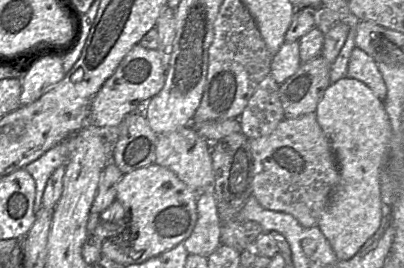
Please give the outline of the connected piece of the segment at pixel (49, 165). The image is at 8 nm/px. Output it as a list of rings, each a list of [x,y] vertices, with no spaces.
[[[61,141],[50,150],[46,151],[37,160],[26,165],[24,169],[31,174],[35,181],[36,192],[34,200],[35,216],[41,209],[42,196],[48,179],[53,172],[68,161],[68,142]]]

